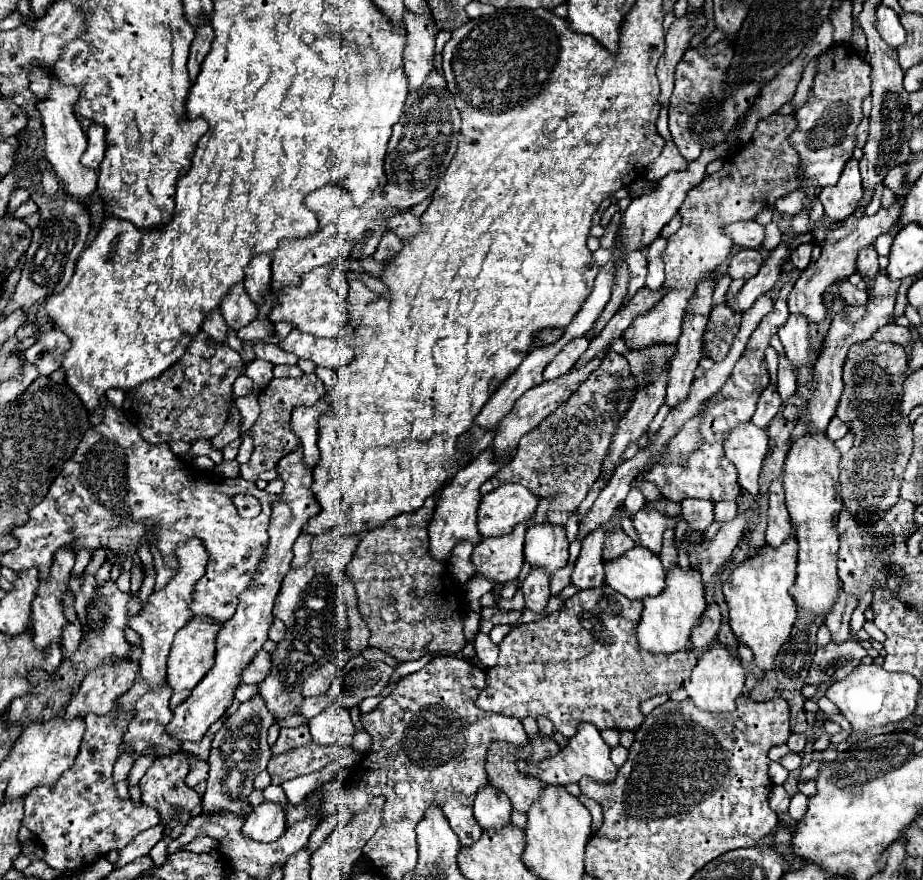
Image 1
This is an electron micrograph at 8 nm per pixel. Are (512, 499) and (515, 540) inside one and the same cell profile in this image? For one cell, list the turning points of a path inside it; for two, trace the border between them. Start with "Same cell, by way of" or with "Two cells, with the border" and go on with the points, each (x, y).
Two cells, with the border (484, 539), (505, 537), (507, 534), (512, 534), (518, 525), (533, 518), (537, 513), (540, 499)

